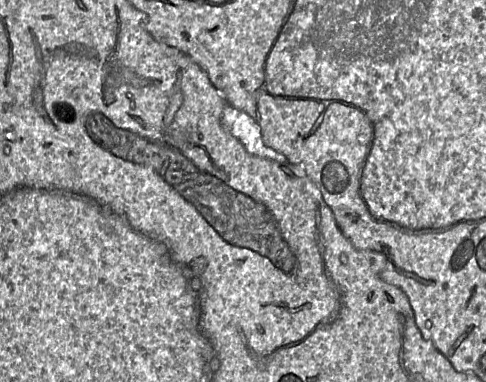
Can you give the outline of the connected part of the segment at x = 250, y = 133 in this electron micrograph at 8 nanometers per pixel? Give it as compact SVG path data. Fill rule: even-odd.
M237 114L237 118L233 117L229 131L241 142L248 153L280 163L287 161L283 154L263 145L260 127L247 114L242 114L242 116Z

